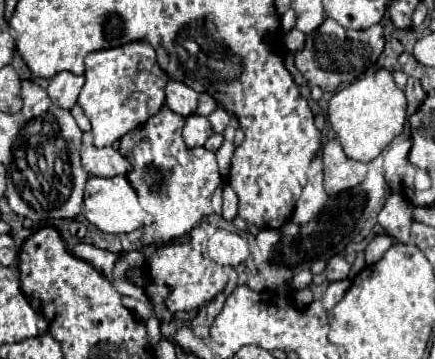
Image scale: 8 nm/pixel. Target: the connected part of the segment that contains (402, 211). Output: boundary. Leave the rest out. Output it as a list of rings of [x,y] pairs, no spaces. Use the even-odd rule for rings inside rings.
[[[391,194],[381,208],[377,222],[385,230],[385,234],[393,236],[397,242],[409,242],[409,228],[413,222],[413,204],[399,194]]]

